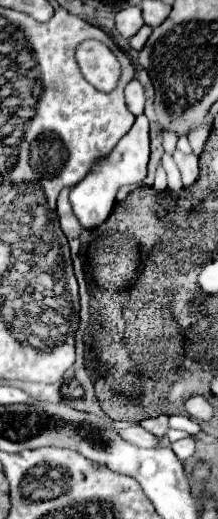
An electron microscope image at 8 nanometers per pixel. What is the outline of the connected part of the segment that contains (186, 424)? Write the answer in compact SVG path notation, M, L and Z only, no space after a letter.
M183 415L181 417L169 417L169 427L171 429L181 429L189 435L197 435L201 431L201 425L197 421L193 421L189 417L183 417Z

